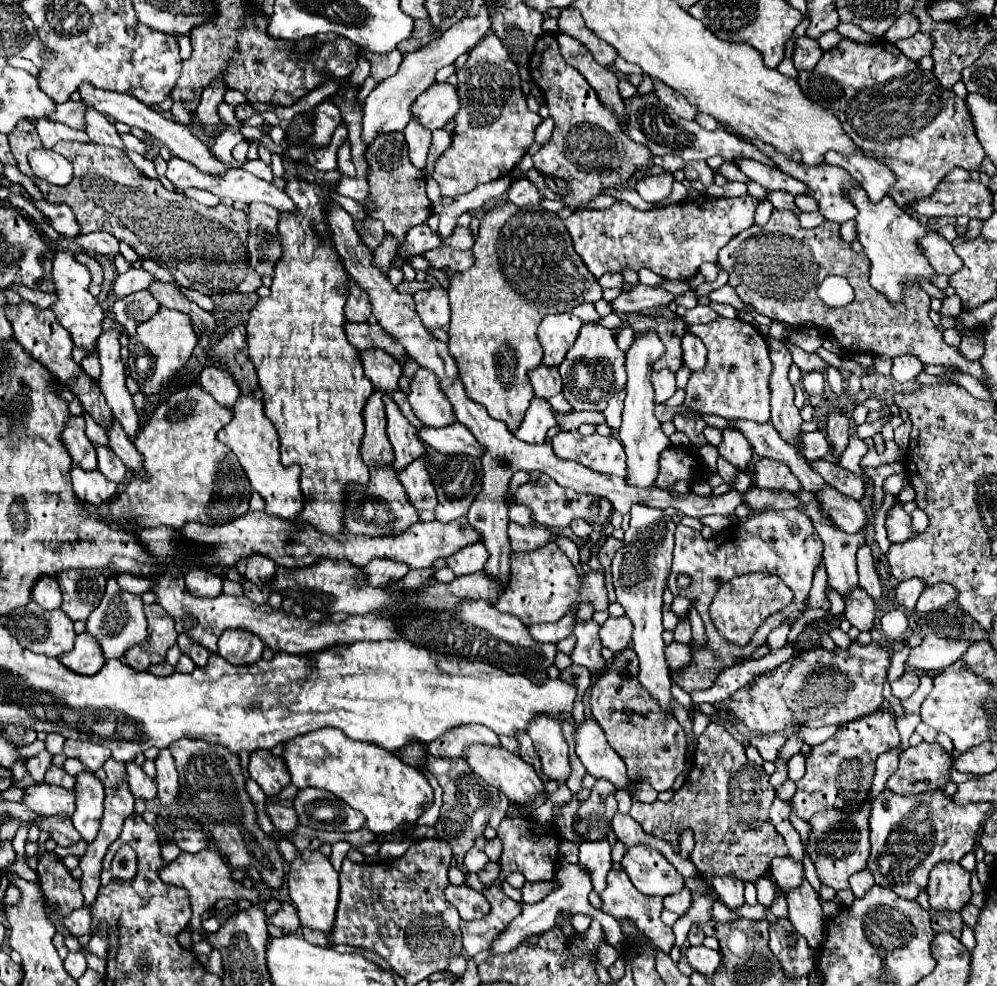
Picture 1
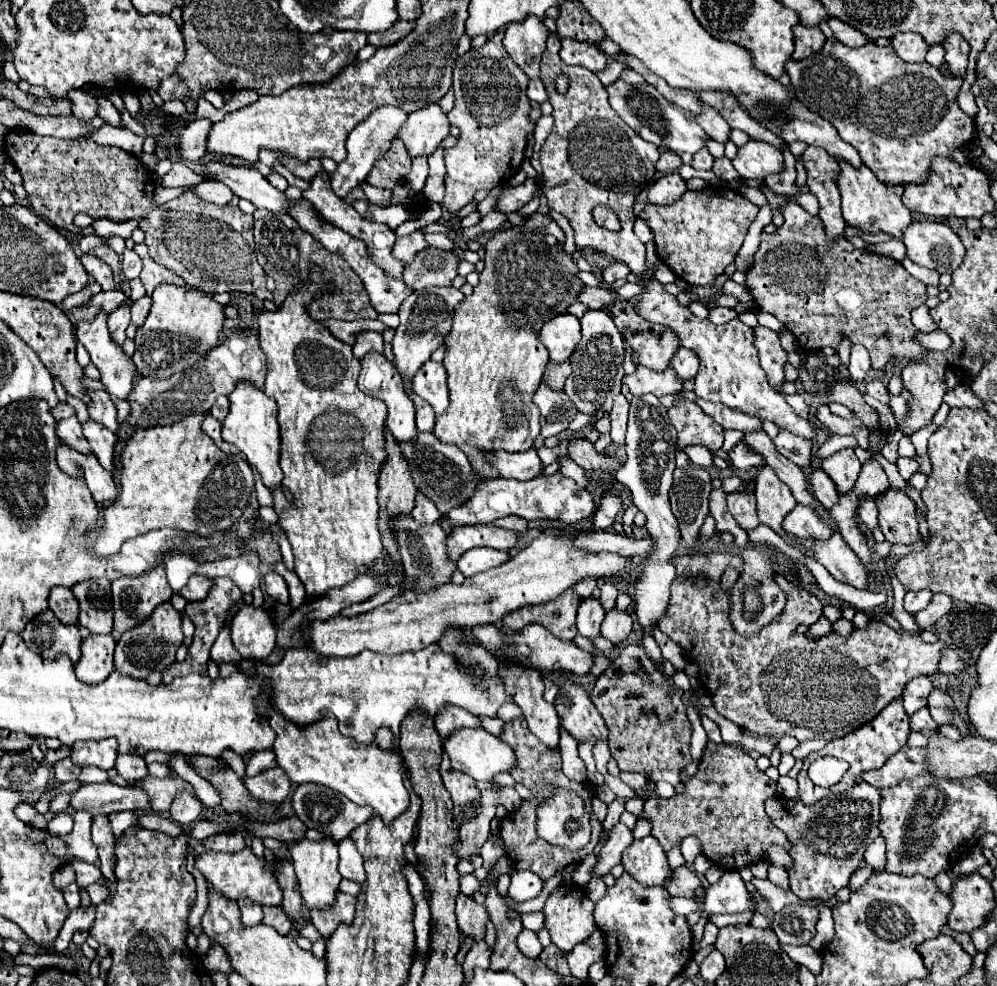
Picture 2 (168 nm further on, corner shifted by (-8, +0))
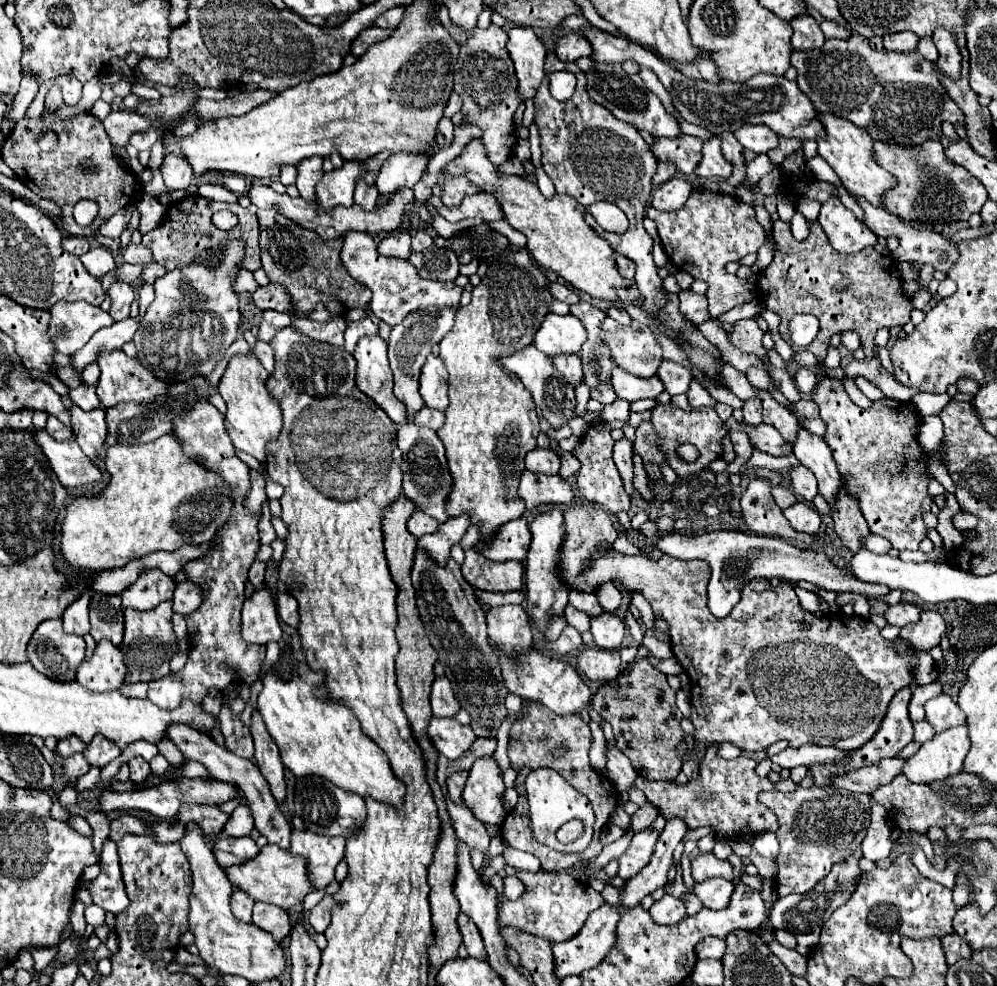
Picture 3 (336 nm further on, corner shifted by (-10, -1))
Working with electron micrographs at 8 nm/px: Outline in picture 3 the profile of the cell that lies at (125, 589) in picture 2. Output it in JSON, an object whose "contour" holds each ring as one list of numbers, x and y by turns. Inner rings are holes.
{"contour":[[159,569,145,571,127,591,123,591,123,607,135,607,147,611,159,603,171,599,175,591,175,581]]}

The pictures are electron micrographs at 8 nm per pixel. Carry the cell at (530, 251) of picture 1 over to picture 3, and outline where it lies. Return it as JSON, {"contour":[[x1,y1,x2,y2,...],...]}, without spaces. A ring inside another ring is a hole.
{"contour":[[527,249,511,251,507,257,489,265,481,283,473,289,471,303,457,311,453,329,439,343,441,359,449,371,449,407,445,411,445,425,437,435,447,449,449,471,455,479,453,491,447,499,447,513,451,517,461,515,463,511,471,513,471,523,481,523,481,541,491,539,497,527,521,517,525,511,523,501,517,497,517,487,523,473,525,453,537,447,537,435,541,429,531,393,519,383,517,375,499,367,499,359,503,355,515,355,533,343,535,333,549,313,549,301,553,301,547,283,551,281,545,271,533,263]]}

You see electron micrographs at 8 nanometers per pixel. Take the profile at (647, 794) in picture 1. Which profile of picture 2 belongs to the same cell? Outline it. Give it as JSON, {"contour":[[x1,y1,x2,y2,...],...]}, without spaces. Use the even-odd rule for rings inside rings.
{"contour":[[621,772,619,778,621,778,629,788,633,788,633,790,641,790,641,788,647,784,645,776,639,776,639,774,635,774,635,772]]}

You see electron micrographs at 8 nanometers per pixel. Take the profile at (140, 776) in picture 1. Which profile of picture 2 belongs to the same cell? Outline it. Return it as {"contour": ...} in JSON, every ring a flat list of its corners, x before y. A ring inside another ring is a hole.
{"contour":[[147,776,141,782,137,782,137,788,149,790,155,812,169,812,169,806,175,800,175,794,179,790,193,792,193,786,189,782,185,782,185,780,181,780,179,776,177,778,153,778,153,776]]}

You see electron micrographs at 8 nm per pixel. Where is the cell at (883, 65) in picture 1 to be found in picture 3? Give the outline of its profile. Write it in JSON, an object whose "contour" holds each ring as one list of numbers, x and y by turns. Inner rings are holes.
{"contour":[[939,27,932,39,939,49,937,61,927,61,917,51,873,51,869,47,869,39,855,33,851,39,827,39,823,47,813,51,793,51,791,65,799,73,799,89,811,99,817,113,843,117,865,129,877,141,917,147,929,139,939,141,943,121,963,125,963,113,947,91,943,91,939,75,935,75,935,71,943,71,943,75,959,79,961,53,955,43,955,35]]}

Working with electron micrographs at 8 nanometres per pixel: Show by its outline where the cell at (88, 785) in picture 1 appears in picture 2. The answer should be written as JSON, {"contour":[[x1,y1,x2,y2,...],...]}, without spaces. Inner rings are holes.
{"contour":[[97,816,93,820,93,844,97,846,99,850,99,870,103,872,103,876,109,880,109,882,115,882,115,872,113,872,113,866,115,866,115,860,113,860,113,844,115,844,115,838,113,838,113,832,111,832,111,824,105,816]]}

